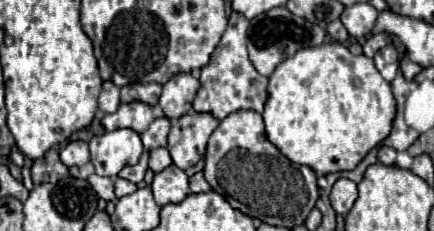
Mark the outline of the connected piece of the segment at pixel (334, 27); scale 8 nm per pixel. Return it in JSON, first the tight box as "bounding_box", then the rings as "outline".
{"bounding_box":[327,21,349,43],"outline":[[[341,21],[329,23],[329,25],[327,25],[327,33],[329,33],[329,37],[331,37],[333,41],[339,41],[339,43],[345,43],[345,41],[349,39],[349,33],[347,33],[347,29],[343,27]]]}

